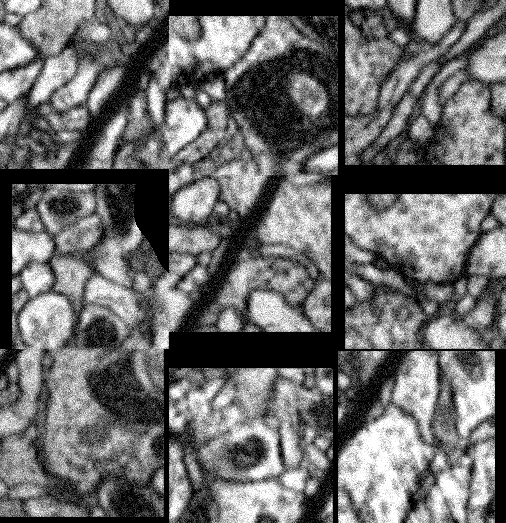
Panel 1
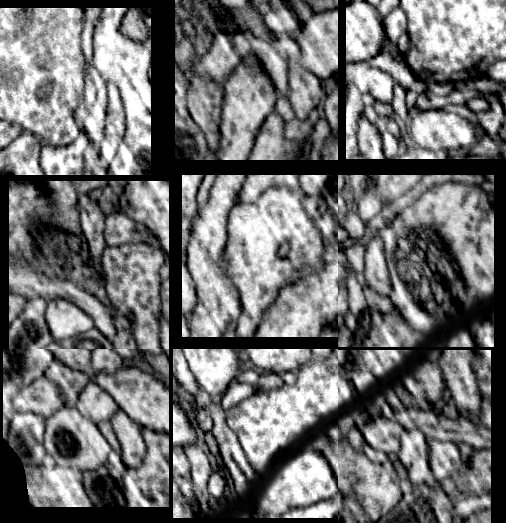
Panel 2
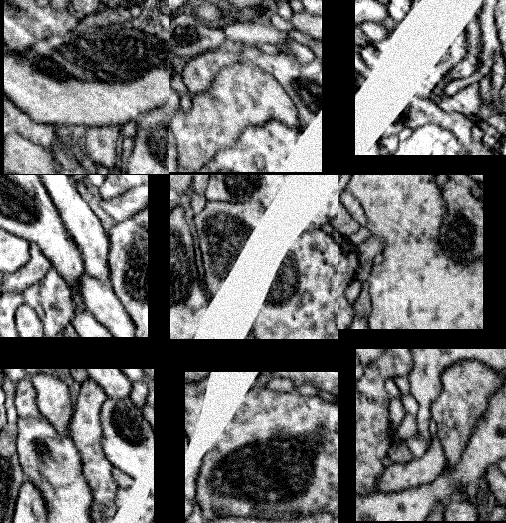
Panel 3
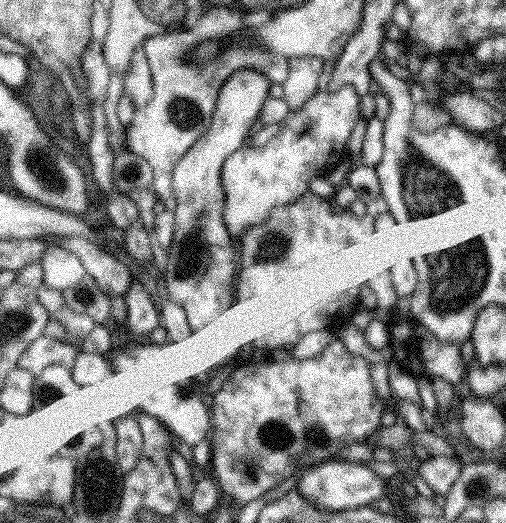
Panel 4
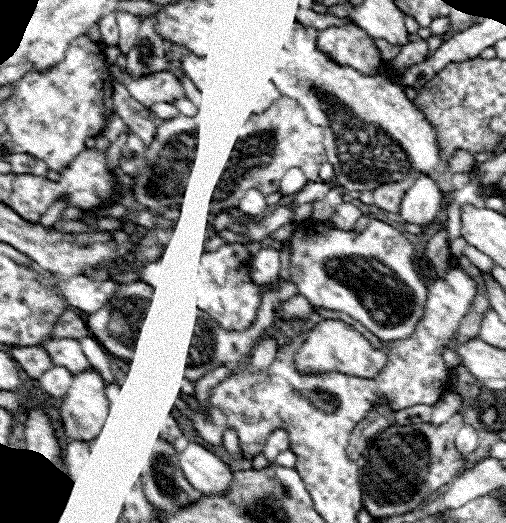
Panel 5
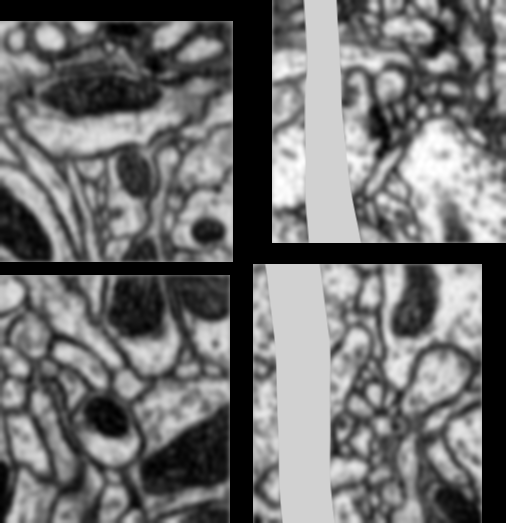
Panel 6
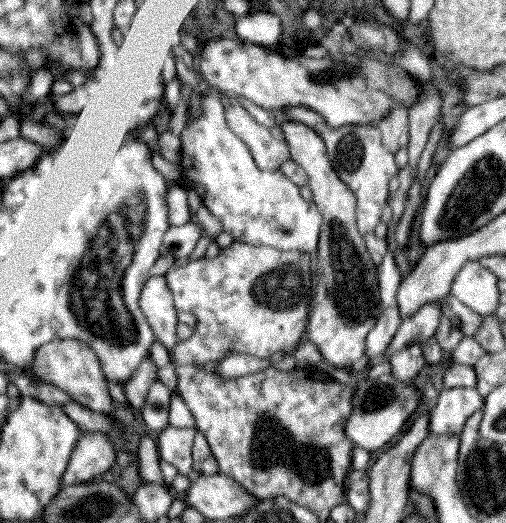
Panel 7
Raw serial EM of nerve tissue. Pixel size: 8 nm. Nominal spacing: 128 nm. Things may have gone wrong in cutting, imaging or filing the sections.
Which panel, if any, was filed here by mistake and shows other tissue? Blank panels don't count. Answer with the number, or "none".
none

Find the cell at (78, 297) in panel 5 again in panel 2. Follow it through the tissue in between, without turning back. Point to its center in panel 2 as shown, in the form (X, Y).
(249, 95)

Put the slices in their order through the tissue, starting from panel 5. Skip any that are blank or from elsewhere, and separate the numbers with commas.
5, 1, 2, 4, 7, 6, 3

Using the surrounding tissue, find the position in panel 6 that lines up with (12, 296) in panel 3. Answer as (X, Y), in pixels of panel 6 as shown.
(2, 333)

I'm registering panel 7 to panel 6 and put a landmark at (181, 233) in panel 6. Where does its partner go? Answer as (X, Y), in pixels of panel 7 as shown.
(307, 223)

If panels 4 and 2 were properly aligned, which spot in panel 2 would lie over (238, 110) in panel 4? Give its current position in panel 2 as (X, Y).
(239, 140)

